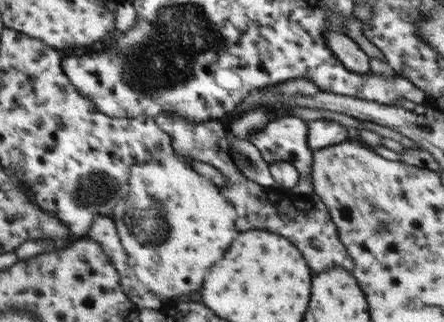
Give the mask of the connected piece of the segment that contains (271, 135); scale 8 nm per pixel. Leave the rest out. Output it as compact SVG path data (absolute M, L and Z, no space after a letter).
M286 118L270 121L262 130L253 132L248 140L255 145L268 164L276 161L288 161L298 169L300 175L311 178L313 152L307 145L307 136L309 136L309 125L306 121Z

